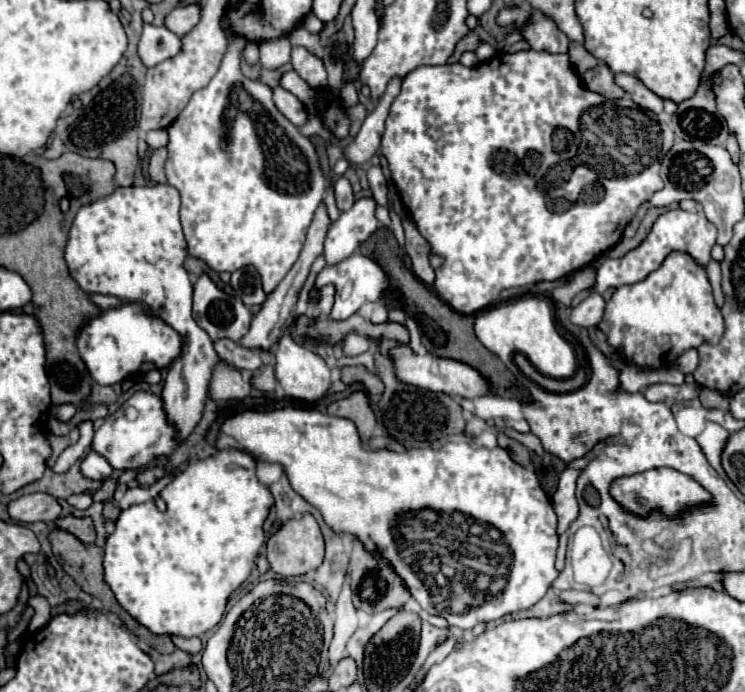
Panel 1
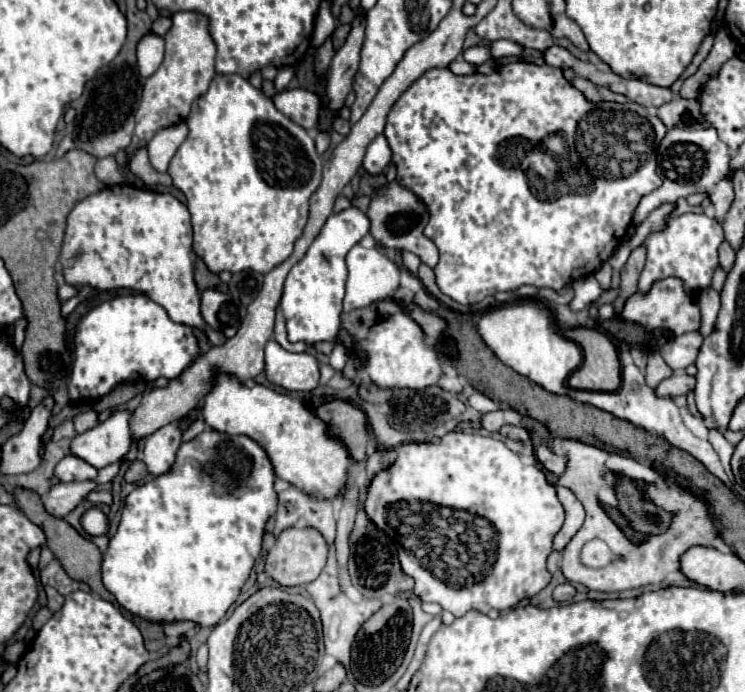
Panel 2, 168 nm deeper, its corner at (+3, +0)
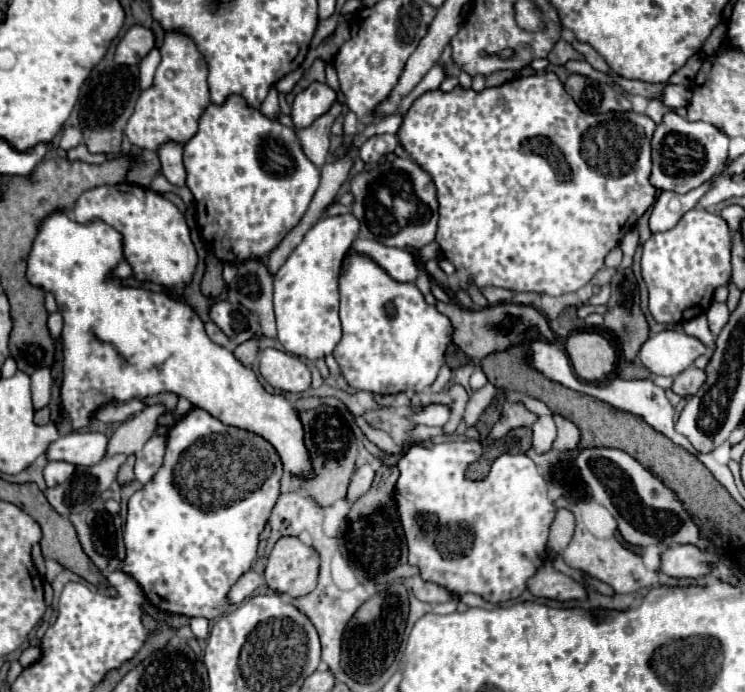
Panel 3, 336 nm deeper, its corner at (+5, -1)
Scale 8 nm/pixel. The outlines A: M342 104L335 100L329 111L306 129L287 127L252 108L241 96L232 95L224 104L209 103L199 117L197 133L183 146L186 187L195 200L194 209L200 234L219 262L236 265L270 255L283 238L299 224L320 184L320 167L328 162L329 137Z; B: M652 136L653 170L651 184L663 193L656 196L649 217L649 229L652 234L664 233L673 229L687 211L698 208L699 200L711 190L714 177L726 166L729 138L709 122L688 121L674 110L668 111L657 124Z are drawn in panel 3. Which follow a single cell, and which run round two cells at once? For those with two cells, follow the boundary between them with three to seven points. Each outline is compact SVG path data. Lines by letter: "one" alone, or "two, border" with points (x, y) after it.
A: two, border (297, 130), (297, 140), (304, 154), (319, 167)
B: two, border (713, 178), (706, 180), (687, 192), (663, 191)

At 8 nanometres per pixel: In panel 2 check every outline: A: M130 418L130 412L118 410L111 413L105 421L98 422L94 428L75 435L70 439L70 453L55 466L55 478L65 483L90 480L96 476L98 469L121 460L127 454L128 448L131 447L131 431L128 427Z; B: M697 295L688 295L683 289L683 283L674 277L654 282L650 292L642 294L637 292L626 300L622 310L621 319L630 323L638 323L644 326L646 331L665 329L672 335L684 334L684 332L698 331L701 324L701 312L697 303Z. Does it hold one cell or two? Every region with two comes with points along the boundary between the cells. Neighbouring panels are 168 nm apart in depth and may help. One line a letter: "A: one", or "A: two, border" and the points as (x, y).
A: two, border (69, 454), (76, 455), (97, 469)
B: one

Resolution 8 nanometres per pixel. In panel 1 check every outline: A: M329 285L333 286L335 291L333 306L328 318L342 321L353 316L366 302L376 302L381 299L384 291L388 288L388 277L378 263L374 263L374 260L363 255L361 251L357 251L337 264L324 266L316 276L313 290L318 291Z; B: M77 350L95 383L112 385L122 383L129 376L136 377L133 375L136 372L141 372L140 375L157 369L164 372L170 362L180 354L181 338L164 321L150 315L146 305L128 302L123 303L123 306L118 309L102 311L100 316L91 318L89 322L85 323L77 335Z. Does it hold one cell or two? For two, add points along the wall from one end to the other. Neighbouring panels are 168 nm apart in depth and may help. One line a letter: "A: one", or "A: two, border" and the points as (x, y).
A: one
B: one

